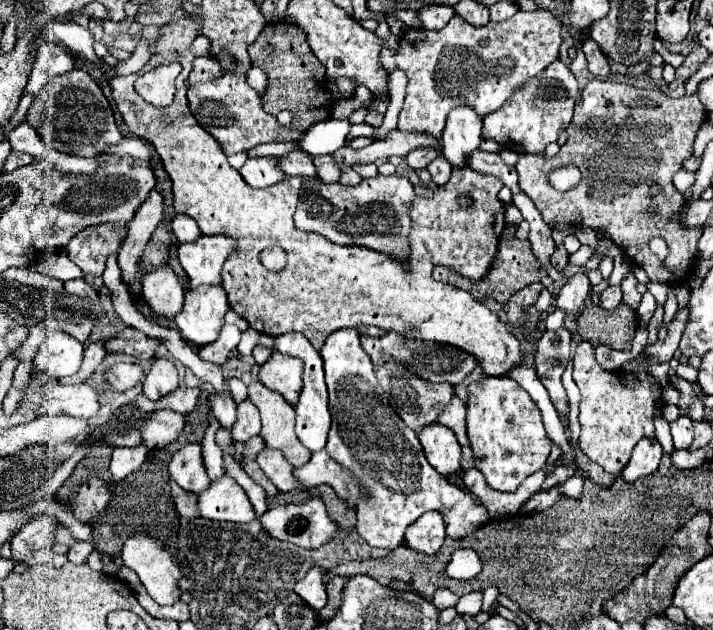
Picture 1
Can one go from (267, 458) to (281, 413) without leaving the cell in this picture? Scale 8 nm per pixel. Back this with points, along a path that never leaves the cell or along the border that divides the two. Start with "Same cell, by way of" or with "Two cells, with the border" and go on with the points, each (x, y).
Two cells, with the border (267, 446), (272, 449), (279, 449), (295, 468)

